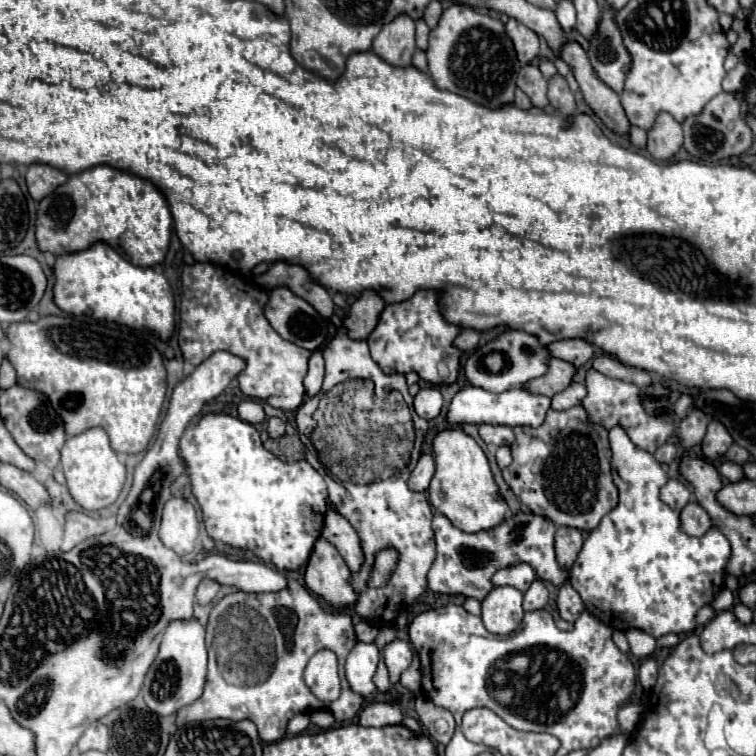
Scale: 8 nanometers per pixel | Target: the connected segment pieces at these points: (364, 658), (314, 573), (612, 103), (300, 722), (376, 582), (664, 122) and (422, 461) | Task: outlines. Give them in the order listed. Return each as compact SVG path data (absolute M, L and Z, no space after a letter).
M357 642L355 648L349 652L345 662L345 674L351 690L355 694L361 694L365 700L375 698L377 688L373 684L373 674L377 670L381 652L375 644L363 644Z
M319 538L309 558L309 566L305 572L305 584L311 592L323 596L333 606L349 606L357 602L355 590L347 584L349 568L345 560L339 556L337 548Z
M565 42L559 50L559 58L563 58L571 66L571 70L579 82L579 88L583 92L583 98L595 110L595 114L605 122L605 126L609 130L615 130L615 132L627 136L629 120L619 102L619 94L613 92L603 80L599 80L599 76L595 74L593 66L587 58L587 52L581 48L581 44Z
M295 714L287 724L287 734L301 734L309 726L307 714Z
M383 548L375 554L375 562L373 562L373 570L371 576L367 580L367 584L371 588L379 588L387 584L387 578L391 576L391 572L395 570L399 562L399 552L395 548Z
M659 112L653 128L647 132L647 150L655 160L671 158L683 144L681 124L667 112Z
M423 454L415 466L415 470L411 472L411 478L409 478L409 488L413 492L425 492L429 488L429 482L435 474L435 460L431 454Z

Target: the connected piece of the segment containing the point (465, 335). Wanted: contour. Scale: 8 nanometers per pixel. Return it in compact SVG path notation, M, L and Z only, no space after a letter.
M463 330L455 338L453 346L459 348L459 350L463 350L463 352L467 352L467 350L473 350L477 346L477 342L479 342L479 332L475 332L475 330Z

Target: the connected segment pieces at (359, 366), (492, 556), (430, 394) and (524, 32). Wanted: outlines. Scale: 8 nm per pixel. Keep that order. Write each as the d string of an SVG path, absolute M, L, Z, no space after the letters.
M339 328L337 334L333 336L333 340L323 348L323 360L325 360L325 366L327 366L327 374L325 374L325 384L323 384L323 390L329 390L331 384L339 384L339 380L347 380L347 378L369 378L375 382L375 392L377 396L385 394L385 386L389 390L399 390L405 400L407 400L407 382L405 382L405 376L403 374L385 374L371 358L369 354L369 346L365 340L353 340L349 338L347 330L345 328Z
M521 508L519 514L509 516L507 520L503 520L503 524L477 534L467 534L455 528L443 514L435 514L433 532L437 542L437 556L429 570L429 588L433 592L453 596L461 594L465 598L483 600L487 592L493 588L491 584L493 572L519 562L529 564L539 574L539 578L549 580L557 588L569 580L569 572L561 568L555 558L553 546L555 524L543 516L529 512L527 508Z
M421 388L419 394L415 396L415 404L413 404L417 416L425 418L425 420L435 418L441 412L441 406L443 406L443 398L437 388Z
M509 20L505 24L505 28L507 28L507 34L511 36L511 40L515 44L517 58L521 64L527 64L539 56L539 36L533 30L519 24L517 20Z

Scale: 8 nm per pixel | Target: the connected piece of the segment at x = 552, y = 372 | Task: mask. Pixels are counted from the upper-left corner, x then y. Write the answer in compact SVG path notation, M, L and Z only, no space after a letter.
M551 358L547 364L547 372L539 378L533 378L525 384L525 390L533 394L543 394L543 396L553 396L561 390L565 390L573 382L573 374L577 368L573 364L567 364L559 358Z

